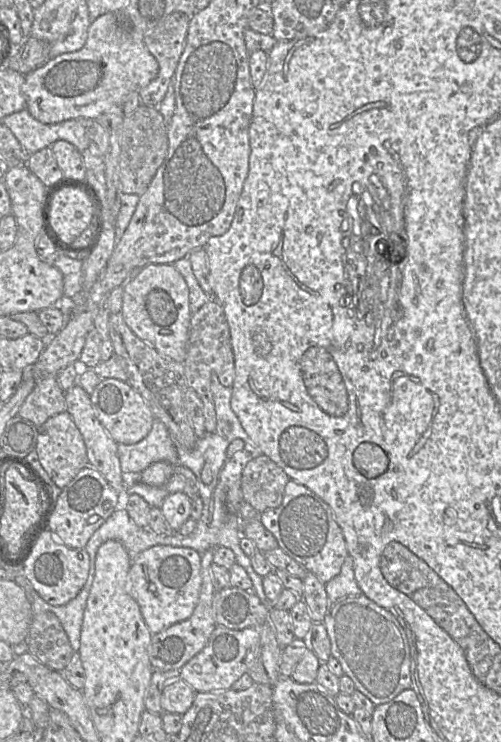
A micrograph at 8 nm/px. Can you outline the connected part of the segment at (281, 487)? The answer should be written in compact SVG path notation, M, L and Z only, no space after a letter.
M264 454L247 463L242 472L241 489L244 503L262 513L278 507L290 478Z

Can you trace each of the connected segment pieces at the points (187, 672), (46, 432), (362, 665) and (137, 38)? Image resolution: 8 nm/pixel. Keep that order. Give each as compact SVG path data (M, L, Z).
M217 625L206 646L179 670L180 676L197 693L229 690L243 674L247 673L259 646L259 627L232 630Z
M68 412L49 418L39 427L36 453L40 464L52 482L65 488L83 469L89 466L87 449L83 436Z
M348 554L341 571L325 584L328 604L323 624L331 642L331 654L342 666L343 672L352 679L356 689L368 697L376 706L390 702L406 689L412 689L411 653L407 636L397 618L385 608L369 599L357 584L354 562Z
M107 13L91 21L88 29L88 36L85 45L78 51L61 54L55 58L48 59L44 64L25 75L25 82L22 92L26 99L26 110L38 121L44 124L55 124L70 119L89 118L97 119L98 116L111 111L118 111L122 107L127 97L146 87L159 72L159 64L156 58L150 53L144 41L144 35L134 32L127 20L119 13Z

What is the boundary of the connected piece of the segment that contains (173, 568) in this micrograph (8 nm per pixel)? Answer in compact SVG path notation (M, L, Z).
M153 546L131 560L129 594L138 603L152 634L188 619L198 603L202 554L192 548Z

